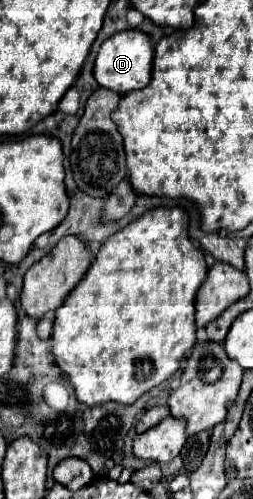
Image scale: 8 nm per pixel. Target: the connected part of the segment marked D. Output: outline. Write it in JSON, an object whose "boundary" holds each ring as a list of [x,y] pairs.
{"boundary":[[[134,28],[116,32],[108,40],[104,40],[100,46],[100,52],[94,62],[94,78],[102,88],[110,88],[118,92],[120,96],[124,96],[126,92],[144,88],[150,82],[152,58],[154,58],[154,48],[150,44],[148,34]]]}

